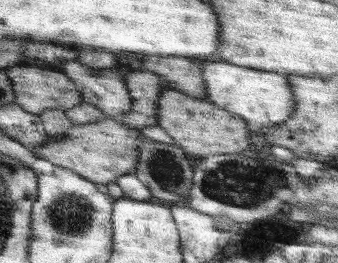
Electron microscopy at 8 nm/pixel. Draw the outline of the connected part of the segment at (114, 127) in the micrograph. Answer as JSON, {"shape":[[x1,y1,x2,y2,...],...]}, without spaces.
{"shape":[[105,117,96,123,86,125,72,125,64,133,62,139,54,141,49,139,42,147,30,147,30,151,50,161,55,166,74,170,84,179,101,184,115,182,118,177,131,173,138,165,138,147,146,138,140,134,139,128,133,128,122,124,115,117]]}

